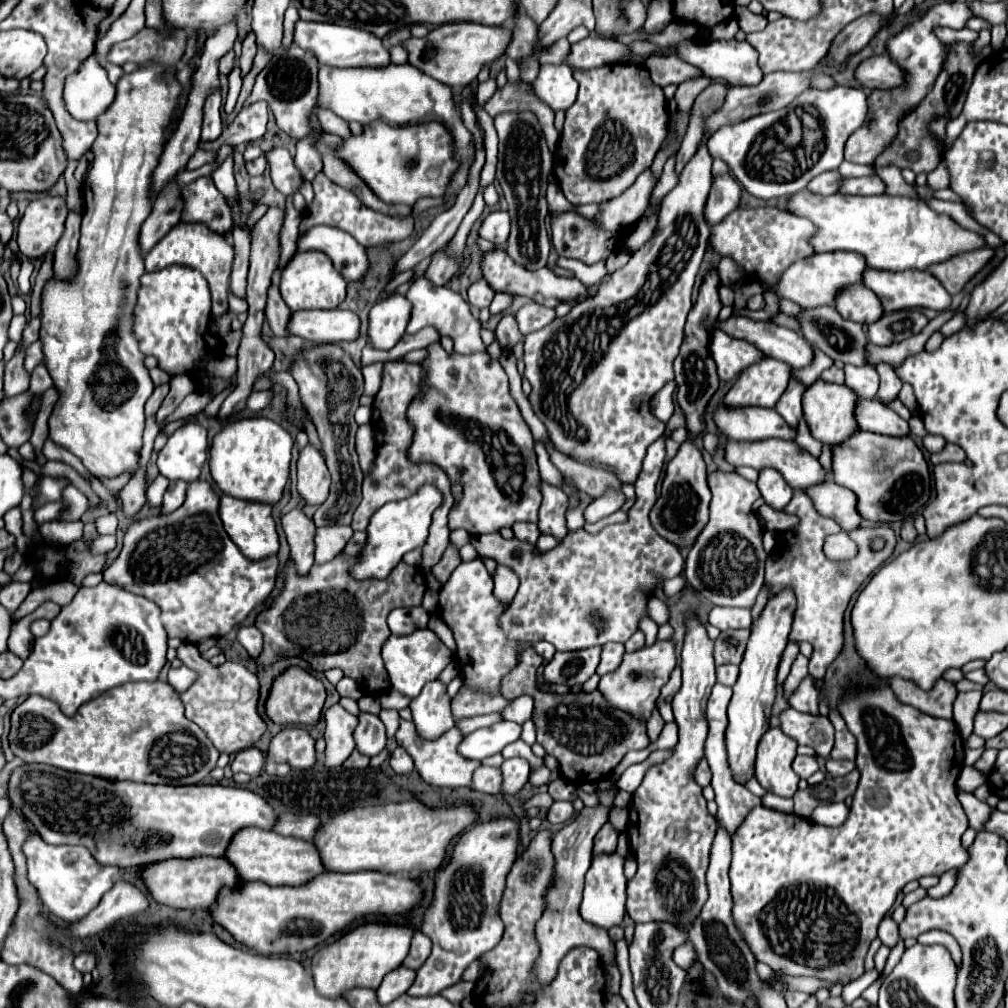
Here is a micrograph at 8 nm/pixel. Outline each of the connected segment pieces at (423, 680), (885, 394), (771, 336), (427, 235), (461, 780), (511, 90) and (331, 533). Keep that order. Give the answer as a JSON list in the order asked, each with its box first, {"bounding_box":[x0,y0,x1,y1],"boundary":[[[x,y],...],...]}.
[{"bounding_box":[383,628,453,698],"boundary":[[[429,628],[415,630],[413,634],[407,634],[407,636],[389,636],[387,642],[383,644],[383,662],[389,674],[391,686],[409,698],[415,698],[427,682],[437,680],[437,676],[451,660],[453,660],[451,650]]]},{"bounding_box":[877,362,901,402],"boundary":[[[881,362],[879,366],[881,368],[877,368],[877,372],[881,376],[881,384],[879,384],[879,390],[877,390],[877,400],[881,400],[881,402],[893,402],[899,396],[901,382],[899,382],[897,374],[893,372],[893,368],[889,364]]]},{"bounding_box":[713,316,813,368],"boundary":[[[731,316],[725,322],[717,320],[713,328],[757,346],[765,356],[787,362],[791,368],[805,368],[813,362],[809,342],[789,328],[771,322],[757,322],[747,316]]]},{"bounding_box":[395,98,485,274],"boundary":[[[463,98],[461,100],[461,116],[463,116],[463,122],[465,122],[465,126],[467,126],[467,130],[469,132],[473,132],[473,142],[475,142],[475,156],[473,156],[473,162],[471,162],[471,168],[469,168],[469,176],[467,176],[467,184],[461,188],[461,192],[459,192],[459,196],[457,196],[457,202],[449,208],[449,210],[445,210],[443,214],[439,214],[433,222],[431,222],[431,226],[423,232],[423,236],[411,246],[411,250],[397,262],[397,268],[395,268],[395,274],[399,274],[399,272],[405,272],[405,270],[411,270],[415,264],[419,264],[423,258],[427,258],[427,256],[431,256],[433,252],[437,252],[439,248],[443,248],[451,238],[453,238],[453,234],[457,232],[457,228],[459,228],[459,224],[461,224],[461,220],[465,218],[465,214],[471,210],[471,206],[473,206],[473,200],[475,200],[475,196],[477,196],[477,192],[479,192],[479,174],[481,174],[481,170],[483,170],[483,164],[485,164],[485,148],[483,148],[483,132],[481,132],[481,128],[477,126],[477,118],[475,118],[475,112],[473,112],[473,108],[471,108],[471,102],[467,100],[467,98]]]},{"bounding_box":[397,720,481,788],"boundary":[[[401,720],[399,722],[399,728],[397,728],[397,744],[403,746],[409,756],[415,760],[415,770],[421,774],[421,778],[427,782],[427,784],[433,784],[433,786],[449,786],[449,788],[459,788],[459,786],[471,786],[471,778],[473,778],[473,772],[477,766],[481,766],[481,762],[471,762],[467,758],[463,758],[457,750],[457,746],[461,744],[463,740],[463,734],[459,728],[451,728],[449,732],[445,732],[441,738],[437,740],[423,740],[419,738],[417,730],[415,730],[415,724],[413,722],[407,722],[407,720]]]},{"bounding_box":[483,82,559,150],"boundary":[[[507,82],[503,88],[495,90],[495,94],[485,102],[483,108],[491,116],[497,116],[501,112],[521,112],[521,110],[535,112],[545,132],[549,150],[555,150],[559,132],[553,126],[553,110],[549,110],[549,106],[545,106],[545,102],[541,102],[539,98],[533,98],[533,90],[529,90],[529,84]]]},{"bounding_box":[315,526,353,564],"boundary":[[[331,526],[331,528],[317,528],[315,534],[315,562],[323,564],[329,562],[335,554],[339,554],[339,544],[347,544],[353,536],[349,526]]]}]

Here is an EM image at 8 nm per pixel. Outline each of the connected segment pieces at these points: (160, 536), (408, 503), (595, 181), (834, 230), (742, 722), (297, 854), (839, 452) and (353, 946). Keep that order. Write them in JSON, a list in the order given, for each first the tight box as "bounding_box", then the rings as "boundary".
[{"bounding_box":[103,480,277,644],"boundary":[[[195,480],[187,488],[187,498],[173,514],[157,514],[145,520],[133,522],[125,534],[123,548],[117,560],[103,572],[105,582],[117,584],[133,594],[145,596],[161,608],[161,620],[169,638],[181,638],[195,644],[199,638],[221,638],[235,630],[273,590],[277,576],[277,556],[263,560],[245,558],[239,548],[227,536],[219,518],[219,496],[207,480]]]},{"bounding_box":[351,484,443,580],"boundary":[[[425,484],[413,496],[409,496],[405,500],[397,500],[397,502],[387,502],[385,506],[381,506],[371,516],[371,522],[367,528],[367,544],[361,550],[359,564],[353,566],[351,574],[357,580],[387,578],[389,572],[397,566],[397,562],[401,562],[405,552],[425,544],[427,534],[429,534],[431,516],[441,504],[443,504],[443,494],[439,492],[439,488],[433,484]]]},{"bounding_box":[553,64,669,204],"boundary":[[[605,64],[591,70],[573,70],[575,80],[579,82],[577,102],[567,110],[563,134],[557,146],[553,176],[563,192],[563,196],[573,204],[601,204],[617,194],[623,194],[635,180],[641,170],[647,170],[661,148],[661,142],[669,132],[669,112],[667,100],[661,86],[653,84],[649,72],[641,64]]]},{"bounding_box":[785,190,985,270],"boundary":[[[801,190],[793,198],[787,200],[785,210],[791,214],[797,214],[797,216],[803,216],[815,224],[817,232],[809,240],[809,244],[813,246],[815,252],[851,250],[851,252],[861,254],[865,258],[865,262],[869,264],[869,268],[877,268],[877,270],[909,270],[909,268],[927,270],[927,266],[931,266],[931,264],[943,262],[943,260],[957,256],[965,250],[985,246],[983,236],[961,228],[953,218],[949,218],[945,214],[937,214],[923,200],[905,198],[905,196],[889,196],[889,194],[881,194],[881,196],[847,196],[847,194],[819,196],[809,190]]]},{"bounding_box":[725,588,795,784],"boundary":[[[785,588],[771,596],[761,610],[759,618],[751,622],[751,636],[747,640],[747,650],[743,654],[743,660],[739,664],[739,680],[733,686],[733,698],[729,702],[729,726],[725,732],[725,746],[729,754],[729,768],[733,774],[733,780],[737,784],[747,784],[755,774],[755,750],[769,728],[769,716],[777,694],[777,666],[781,662],[781,654],[789,642],[791,622],[795,612],[795,594],[793,590]]]},{"bounding_box":[225,826,325,886],"boundary":[[[249,826],[247,830],[237,830],[237,834],[233,834],[229,850],[225,850],[225,856],[235,866],[237,876],[243,882],[261,880],[269,886],[299,886],[325,872],[325,868],[321,866],[321,856],[313,842],[287,838],[269,830],[257,830],[255,826]]]},{"bounding_box":[831,430,929,522],"boundary":[[[855,430],[845,442],[831,446],[833,452],[833,480],[849,488],[857,496],[857,510],[871,522],[897,522],[913,516],[929,500],[929,468],[923,452],[917,448],[911,436],[889,438],[885,434],[873,434]]]},{"bounding_box":[313,922,413,998],"boundary":[[[369,922],[349,930],[333,944],[323,946],[313,956],[313,978],[317,992],[327,998],[339,998],[345,990],[355,986],[379,988],[383,976],[403,964],[413,932],[413,926]]]}]

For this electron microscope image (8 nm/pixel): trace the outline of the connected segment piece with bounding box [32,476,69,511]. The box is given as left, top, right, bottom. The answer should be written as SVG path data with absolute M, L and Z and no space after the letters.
M43 476L39 486L37 486L37 496L33 500L32 508L35 511L47 502L57 502L61 500L61 492L63 488L69 484L69 480L65 478L53 478L53 476Z

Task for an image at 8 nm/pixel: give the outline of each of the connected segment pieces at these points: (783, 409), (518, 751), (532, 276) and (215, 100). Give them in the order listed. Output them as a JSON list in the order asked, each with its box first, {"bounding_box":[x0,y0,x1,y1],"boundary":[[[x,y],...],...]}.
[{"bounding_box":[775,380,805,428],"boundary":[[[791,380],[785,394],[779,398],[775,410],[779,412],[779,416],[791,426],[797,428],[799,420],[801,420],[801,396],[805,392],[805,384]]]},{"bounding_box":[503,740,544,769],"boundary":[[[522,740],[511,743],[503,749],[504,759],[509,759],[514,756],[522,757],[527,760],[531,769],[539,768],[544,763],[544,760],[537,758],[537,756],[531,752],[531,748],[529,748],[529,746],[527,746]]]},{"bounding_box":[481,248,587,308],"boundary":[[[495,248],[495,250],[489,250],[489,252],[483,254],[483,258],[481,258],[481,272],[483,272],[483,278],[489,282],[489,286],[493,286],[495,292],[529,296],[537,304],[547,306],[547,308],[557,306],[557,302],[571,302],[571,304],[575,304],[577,300],[583,300],[587,296],[587,288],[577,278],[555,276],[549,268],[541,268],[541,270],[529,272],[523,266],[517,266],[509,258],[509,254],[505,254],[505,250],[501,250],[501,248]]]},{"bounding_box":[201,90,221,140],"boundary":[[[213,90],[203,104],[203,124],[201,124],[201,140],[213,140],[221,134],[221,90]]]}]

